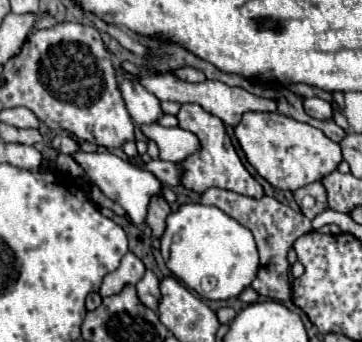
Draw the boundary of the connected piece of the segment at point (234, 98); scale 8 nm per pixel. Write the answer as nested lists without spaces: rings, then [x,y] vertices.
[[[157,75],[157,77],[131,77],[135,81],[139,81],[149,93],[153,93],[157,99],[161,101],[177,101],[177,103],[197,103],[201,105],[205,111],[209,111],[211,115],[219,117],[225,125],[239,125],[243,113],[247,111],[277,111],[277,105],[275,101],[271,99],[265,99],[265,97],[257,97],[241,87],[229,87],[221,81],[203,81],[203,83],[187,83],[187,81],[181,81],[179,77],[175,75]]]

